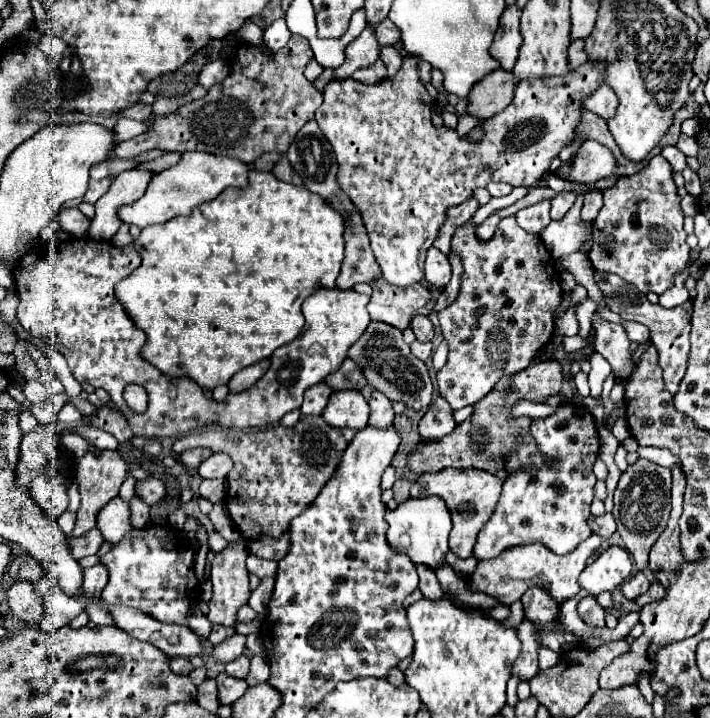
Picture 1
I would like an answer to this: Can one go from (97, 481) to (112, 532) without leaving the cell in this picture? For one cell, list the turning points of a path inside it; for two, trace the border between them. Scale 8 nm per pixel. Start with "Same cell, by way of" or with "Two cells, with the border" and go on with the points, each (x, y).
Two cells, with the border (95, 528), (97, 513), (100, 511), (100, 508), (104, 507), (107, 503), (109, 503), (111, 499), (114, 499), (115, 497), (119, 496)

